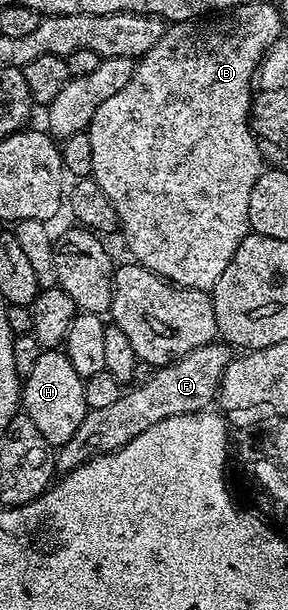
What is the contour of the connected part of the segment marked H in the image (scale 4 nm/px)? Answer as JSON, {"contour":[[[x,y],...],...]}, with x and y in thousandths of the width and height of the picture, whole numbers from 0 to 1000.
{"contour":[[[142,574],[118,605],[76,621],[76,674],[118,690],[132,710],[160,716],[184,734],[219,733],[243,716],[257,716],[271,697],[285,697],[292,679],[306,675],[292,620],[257,607],[257,598],[226,585],[219,574]]]}

